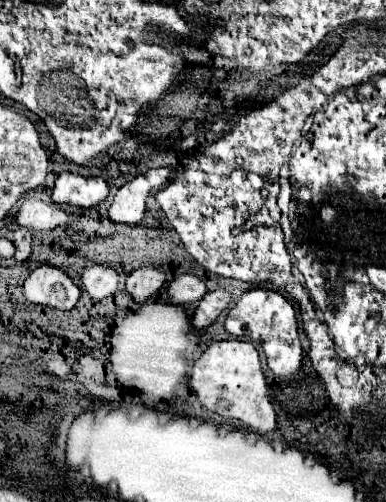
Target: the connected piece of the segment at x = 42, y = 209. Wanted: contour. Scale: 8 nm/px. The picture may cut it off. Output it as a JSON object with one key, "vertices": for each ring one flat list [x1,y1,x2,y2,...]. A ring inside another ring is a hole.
{"vertices":[[29,196,17,212,17,224,29,230,51,230,57,226,65,226,67,220,69,214,65,210,37,196]]}

